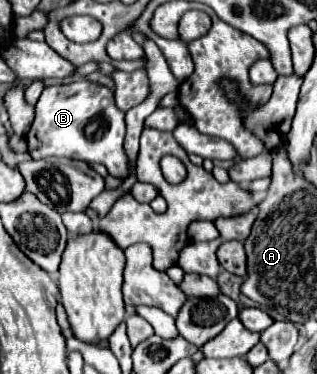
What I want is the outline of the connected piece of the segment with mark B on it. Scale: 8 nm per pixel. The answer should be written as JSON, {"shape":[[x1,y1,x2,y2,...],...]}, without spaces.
{"shape":[[76,80,70,84,46,86,36,102,36,118,26,134,28,154,38,158,64,156,72,160,88,160,104,164,112,176,128,176,128,160,124,154,124,112,114,104,114,92,106,86]]}

